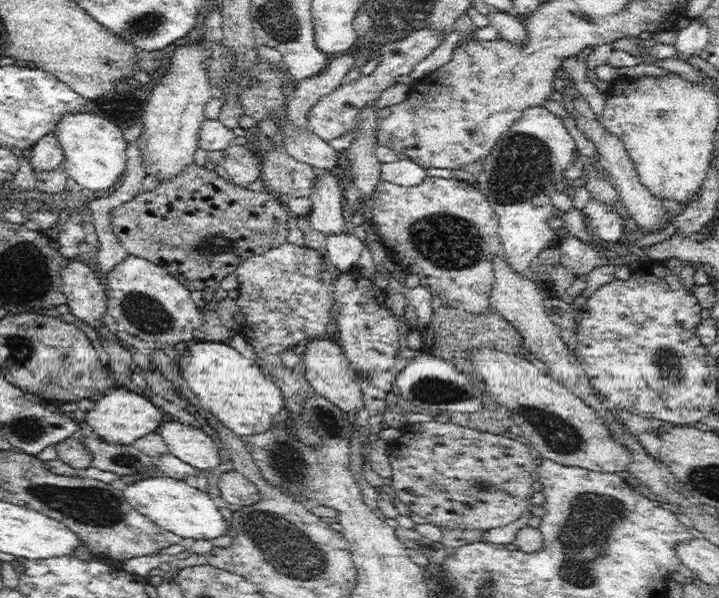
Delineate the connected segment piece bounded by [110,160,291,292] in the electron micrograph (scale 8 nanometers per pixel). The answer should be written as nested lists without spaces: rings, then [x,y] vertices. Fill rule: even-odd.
[[[197,160],[174,178],[162,180],[154,190],[141,192],[132,200],[116,206],[110,221],[116,237],[129,255],[146,258],[164,267],[178,282],[194,292],[208,287],[219,288],[222,279],[228,274],[235,274],[236,268],[247,258],[284,244],[290,217],[288,205],[282,205],[276,194],[236,186],[215,171],[202,167],[202,161]]]

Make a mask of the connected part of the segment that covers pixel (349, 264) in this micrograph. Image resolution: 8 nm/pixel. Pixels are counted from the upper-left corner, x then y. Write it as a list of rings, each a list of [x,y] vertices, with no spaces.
[[[347,230],[326,236],[327,261],[334,264],[341,272],[358,265],[358,259],[365,242],[360,232],[350,233]]]

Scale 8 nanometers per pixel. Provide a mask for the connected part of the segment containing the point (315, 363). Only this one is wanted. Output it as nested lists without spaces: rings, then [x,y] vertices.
[[[328,336],[314,338],[307,343],[306,352],[301,356],[301,373],[313,389],[312,393],[328,399],[346,414],[352,412],[356,415],[358,410],[364,407],[364,394],[358,375],[351,367],[351,361],[344,355],[343,348]]]

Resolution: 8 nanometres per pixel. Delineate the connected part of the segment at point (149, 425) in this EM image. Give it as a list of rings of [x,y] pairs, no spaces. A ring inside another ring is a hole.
[[[123,387],[113,392],[109,390],[106,396],[96,401],[96,407],[93,410],[86,412],[84,419],[92,426],[93,434],[97,438],[122,446],[132,445],[134,440],[138,440],[150,432],[158,431],[159,426],[163,423],[160,410],[148,397],[128,391]]]

